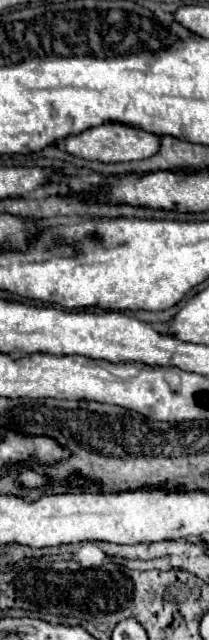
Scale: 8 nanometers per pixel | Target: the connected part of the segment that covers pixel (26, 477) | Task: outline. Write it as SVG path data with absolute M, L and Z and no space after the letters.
M24 468L24 470L18 474L18 480L20 480L26 488L34 488L34 486L42 486L42 484L46 484L48 478L40 476L38 472L34 472L34 470L30 470L30 468Z

